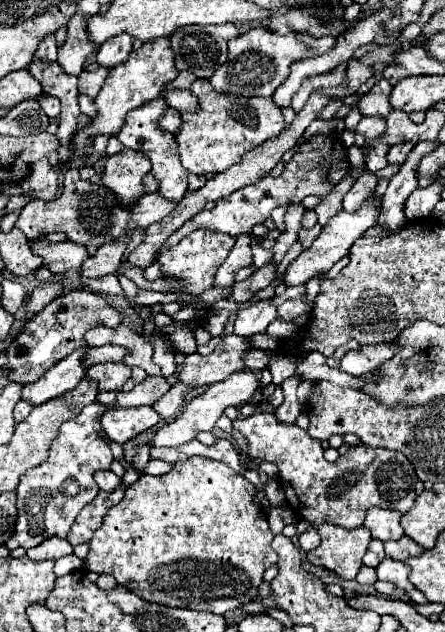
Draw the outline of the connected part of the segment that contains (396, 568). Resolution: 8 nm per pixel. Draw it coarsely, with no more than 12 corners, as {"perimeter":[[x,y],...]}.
{"perimeter":[[388,559],[376,567],[380,581],[404,589],[414,603],[428,603],[408,581],[410,567]]}

